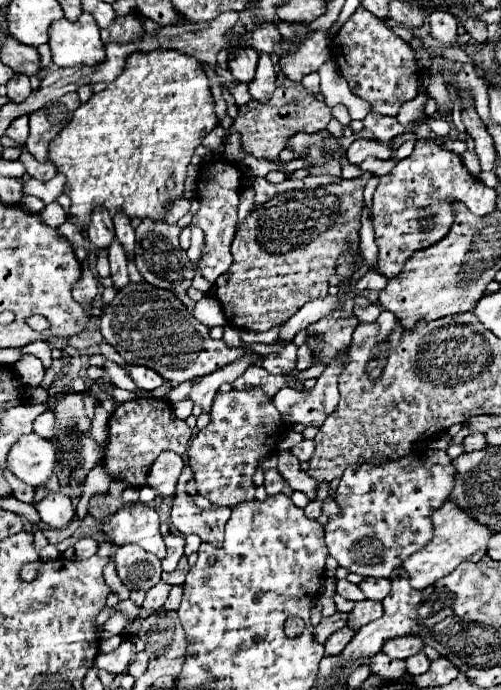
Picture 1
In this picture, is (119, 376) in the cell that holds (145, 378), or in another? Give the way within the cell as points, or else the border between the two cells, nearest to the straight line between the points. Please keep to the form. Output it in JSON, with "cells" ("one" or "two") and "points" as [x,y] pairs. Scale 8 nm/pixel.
{"cells":"two","points":[[128,368],[129,376],[132,378],[132,381],[134,381],[134,383],[141,390],[151,392]]}

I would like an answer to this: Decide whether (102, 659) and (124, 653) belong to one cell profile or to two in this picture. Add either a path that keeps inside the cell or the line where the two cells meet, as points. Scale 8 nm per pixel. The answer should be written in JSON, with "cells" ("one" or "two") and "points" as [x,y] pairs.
{"cells":"one","points":[[114,662]]}

